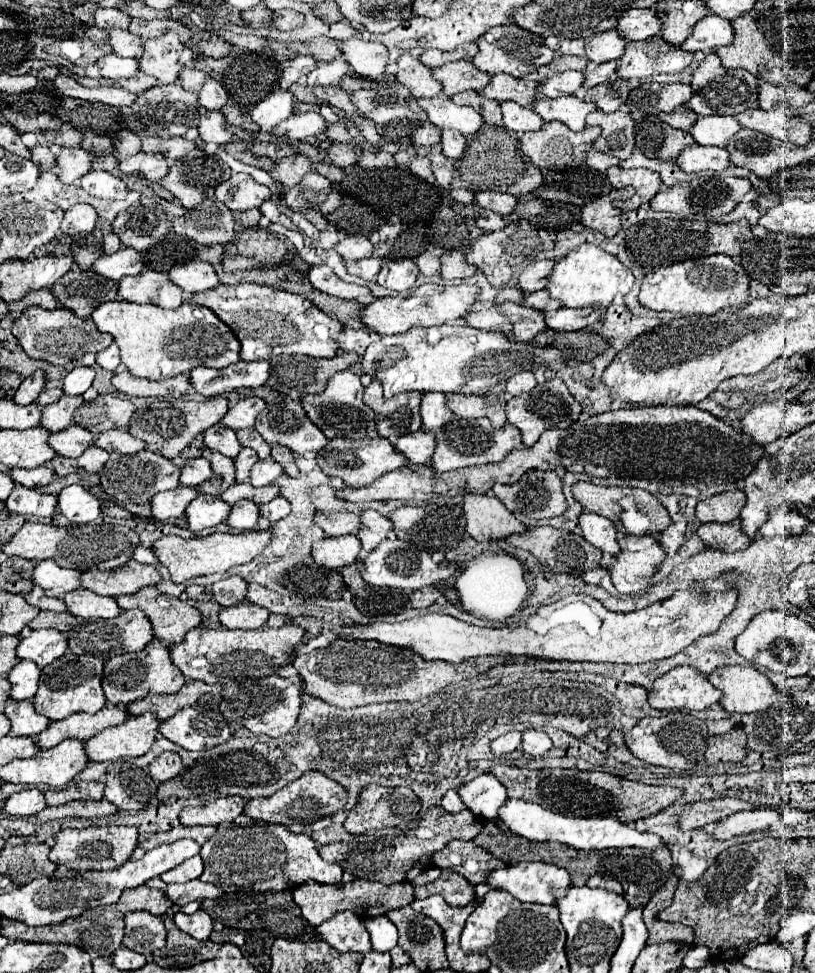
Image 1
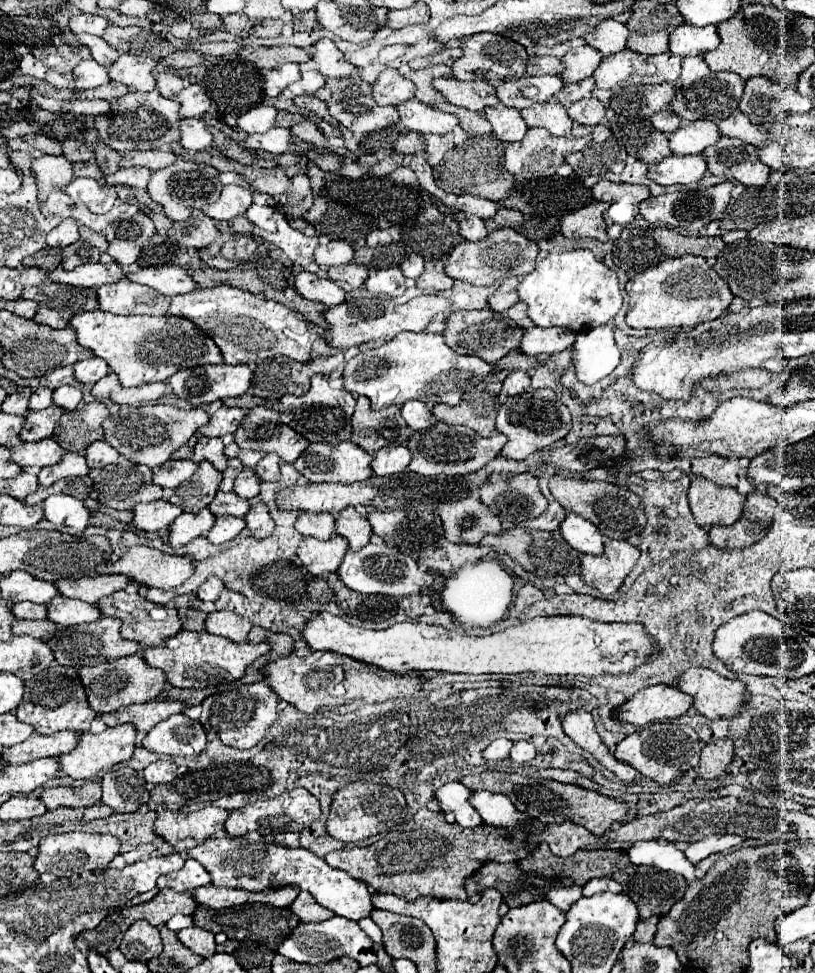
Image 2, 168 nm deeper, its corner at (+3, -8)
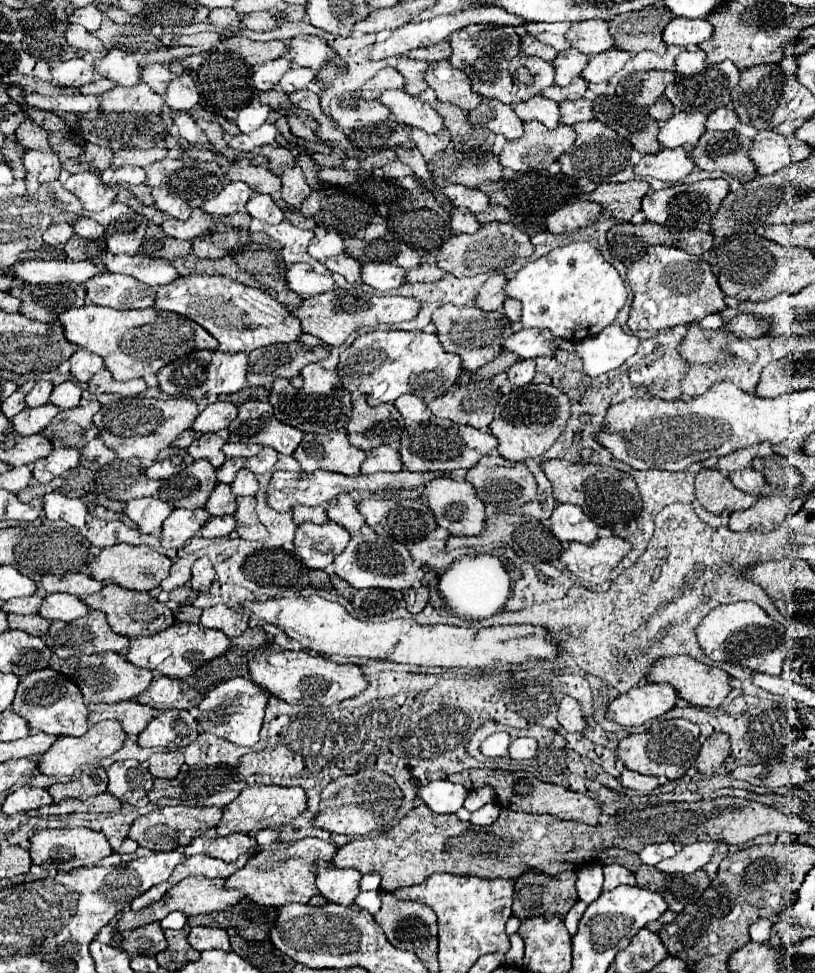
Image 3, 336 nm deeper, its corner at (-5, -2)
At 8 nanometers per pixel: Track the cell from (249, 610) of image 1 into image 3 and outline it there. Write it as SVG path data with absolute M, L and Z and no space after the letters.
M216 604L202 612L200 624L204 628L222 630L228 638L236 638L248 628L248 614L236 612L234 608L228 608L226 604Z

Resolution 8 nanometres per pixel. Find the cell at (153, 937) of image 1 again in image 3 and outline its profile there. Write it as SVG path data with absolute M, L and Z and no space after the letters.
M152 922L146 926L140 926L128 934L128 938L122 940L122 948L130 954L146 954L146 956L156 956L158 952L166 950L166 938L160 922Z

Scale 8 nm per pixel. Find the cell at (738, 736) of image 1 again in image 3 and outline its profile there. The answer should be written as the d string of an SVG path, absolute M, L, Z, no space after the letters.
M714 734L702 744L694 766L700 774L710 776L710 774L718 772L718 768L724 764L724 760L728 756L730 756L730 738L728 738L728 734Z

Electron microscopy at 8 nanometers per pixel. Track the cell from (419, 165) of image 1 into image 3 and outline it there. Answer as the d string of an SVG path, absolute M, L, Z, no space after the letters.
M394 162L390 166L384 166L384 176L388 178L406 178L406 176L414 176L412 168L402 164L402 162Z

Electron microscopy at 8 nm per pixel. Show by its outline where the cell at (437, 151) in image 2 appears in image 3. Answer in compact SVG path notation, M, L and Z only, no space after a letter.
M412 128L410 136L426 160L430 160L434 154L438 154L440 150L444 150L450 144L450 134L446 132L446 128L440 130L438 134L428 134L418 128Z

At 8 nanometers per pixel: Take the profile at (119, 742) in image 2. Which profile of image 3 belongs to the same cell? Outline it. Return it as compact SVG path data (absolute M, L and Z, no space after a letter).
M104 720L104 722L98 722L98 724L92 724L90 730L84 734L84 736L78 736L78 738L60 738L56 740L56 744L42 754L40 758L40 772L48 774L48 776L72 776L76 772L76 768L80 768L82 764L88 764L88 762L94 762L94 760L102 760L102 758L108 758L112 756L114 752L118 752L126 742L126 732L122 732L122 726L118 724L118 720Z

